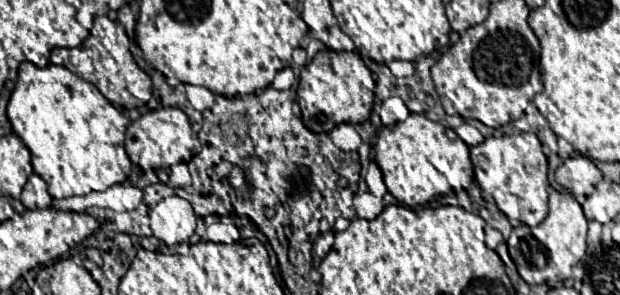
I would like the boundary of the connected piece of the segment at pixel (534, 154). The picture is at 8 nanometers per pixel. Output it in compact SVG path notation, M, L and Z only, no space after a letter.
M535 133L489 137L481 145L471 147L471 161L479 187L495 199L497 207L509 219L535 227L547 217L547 157Z

